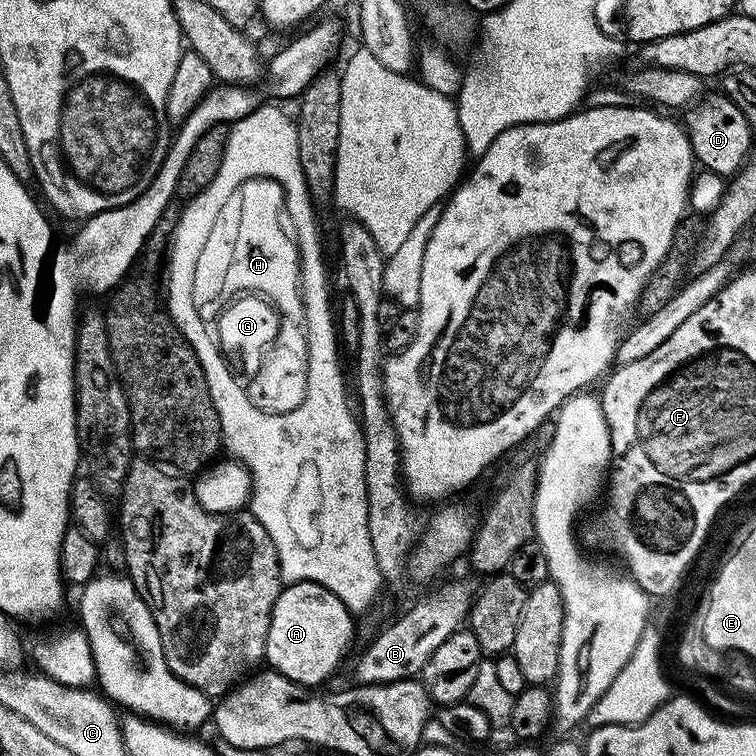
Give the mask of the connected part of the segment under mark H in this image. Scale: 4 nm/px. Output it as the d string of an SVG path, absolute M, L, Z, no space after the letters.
M258 178L249 180L238 190L242 208L240 218L236 221L236 232L234 228L232 250L229 260L224 262L224 273L226 278L220 283L219 301L227 302L233 296L241 292L255 292L266 297L276 307L280 315L280 325L277 336L274 338L274 346L262 356L258 370L251 377L252 385L247 385L246 391L252 398L252 404L258 406L258 410L268 412L272 416L286 414L290 410L298 410L306 398L306 382L308 381L308 343L306 342L306 310L300 293L300 261L297 259L298 252L294 247L291 235L284 233L285 221L282 213L285 211L284 188L270 178Z

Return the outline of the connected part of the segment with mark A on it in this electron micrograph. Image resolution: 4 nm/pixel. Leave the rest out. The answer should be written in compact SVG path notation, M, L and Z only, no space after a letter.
M314 582L281 587L266 638L264 660L267 667L303 686L330 679L352 644L352 620L353 613L346 605L333 592Z

